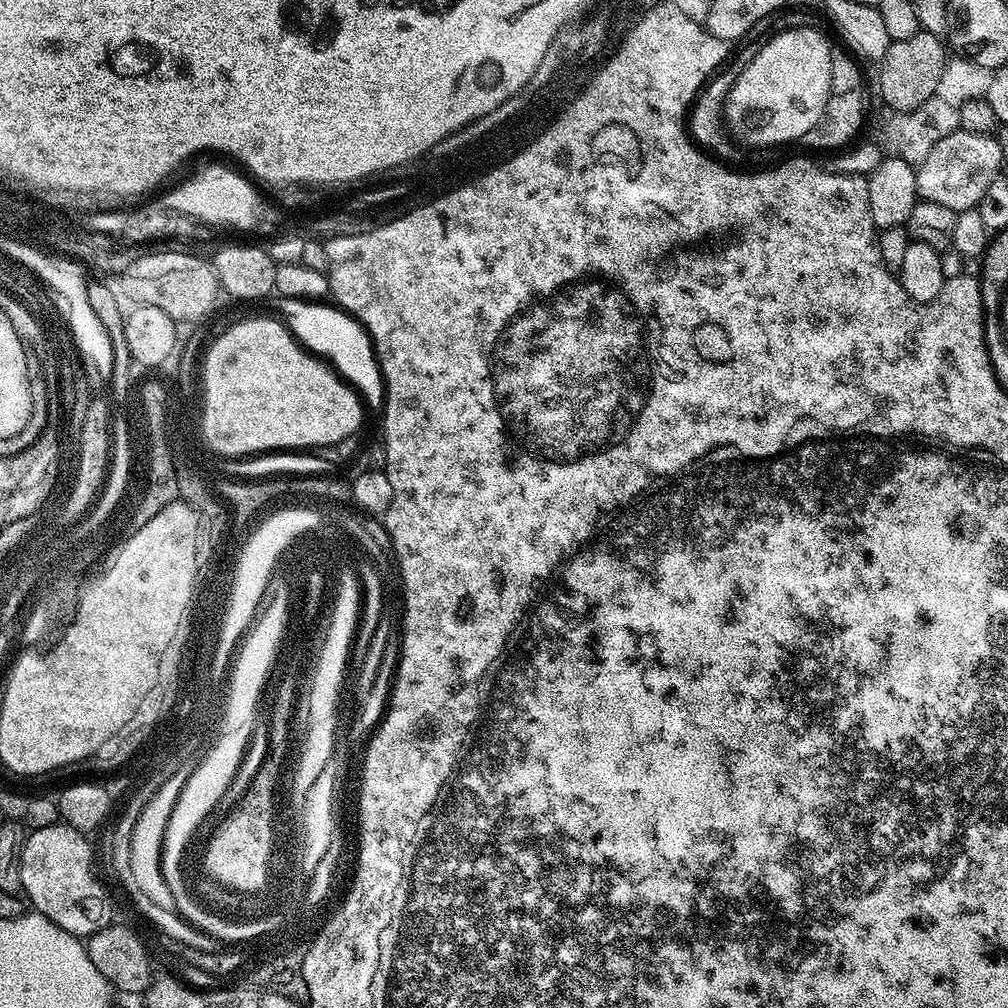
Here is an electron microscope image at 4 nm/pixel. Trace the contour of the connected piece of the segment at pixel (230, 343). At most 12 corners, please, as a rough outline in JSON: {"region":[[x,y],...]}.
{"region":[[279,319],[204,356],[224,452],[336,445],[361,397]]}

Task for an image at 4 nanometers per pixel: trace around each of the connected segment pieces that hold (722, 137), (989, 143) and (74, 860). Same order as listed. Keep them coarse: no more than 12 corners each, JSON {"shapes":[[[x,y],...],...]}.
{"shapes":[[[779,10],[757,22],[734,59],[700,89],[690,109],[697,145],[724,144],[724,105],[742,70],[808,12]],[[946,134],[916,168],[918,197],[979,205],[1006,155],[995,135]],[[31,829],[20,849],[29,905],[93,936],[108,918],[85,833]]]}

